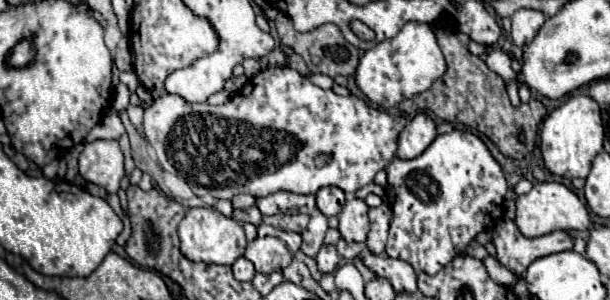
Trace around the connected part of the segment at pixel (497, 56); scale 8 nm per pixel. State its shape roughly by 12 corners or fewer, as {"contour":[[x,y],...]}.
{"contour":[[489,48],[487,66],[501,74],[507,84],[509,98],[515,106],[517,96],[515,72],[511,58],[499,48]]}

